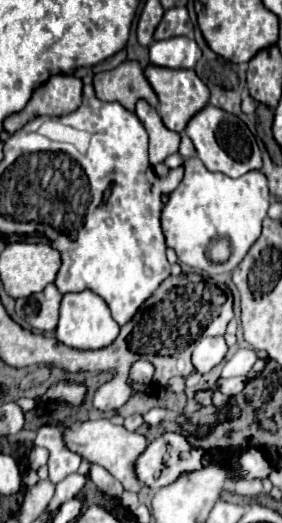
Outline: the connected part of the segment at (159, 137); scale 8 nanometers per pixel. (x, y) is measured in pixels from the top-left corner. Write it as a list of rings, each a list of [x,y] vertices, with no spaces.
[[[140,100],[136,104],[136,116],[140,118],[150,136],[150,164],[160,164],[166,156],[178,152],[180,134],[168,130],[162,124],[160,114],[146,100]]]

